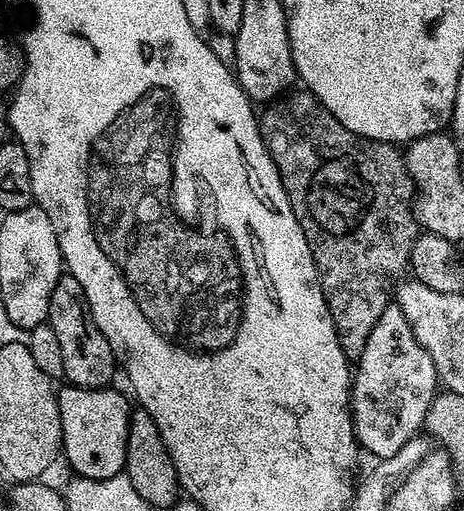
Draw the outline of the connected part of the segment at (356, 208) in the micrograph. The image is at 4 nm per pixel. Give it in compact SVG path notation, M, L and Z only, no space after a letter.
M300 89L297 95L287 95L285 94L283 97L269 102L263 108L265 111L261 110L259 112L260 136L270 153L270 157L274 161L274 165L278 169L280 180L286 189L286 197L294 209L294 217L298 221L298 225L302 225L302 233L306 233L306 241L310 245L310 253L316 262L316 271L320 275L320 288L324 294L326 305L330 309L330 317L334 321L334 329L338 333L338 341L342 345L342 353L350 361L356 361L359 360L360 355L366 349L366 341L370 337L374 325L378 323L378 317L382 317L384 310L390 306L388 278L392 274L400 275L403 271L407 272L409 270L410 253L418 234L418 224L413 208L410 206L414 199L412 179L408 176L408 170L404 164L404 157L399 146L391 143L380 143L376 139L367 139L350 129L346 129L346 125L338 122L307 90Z

